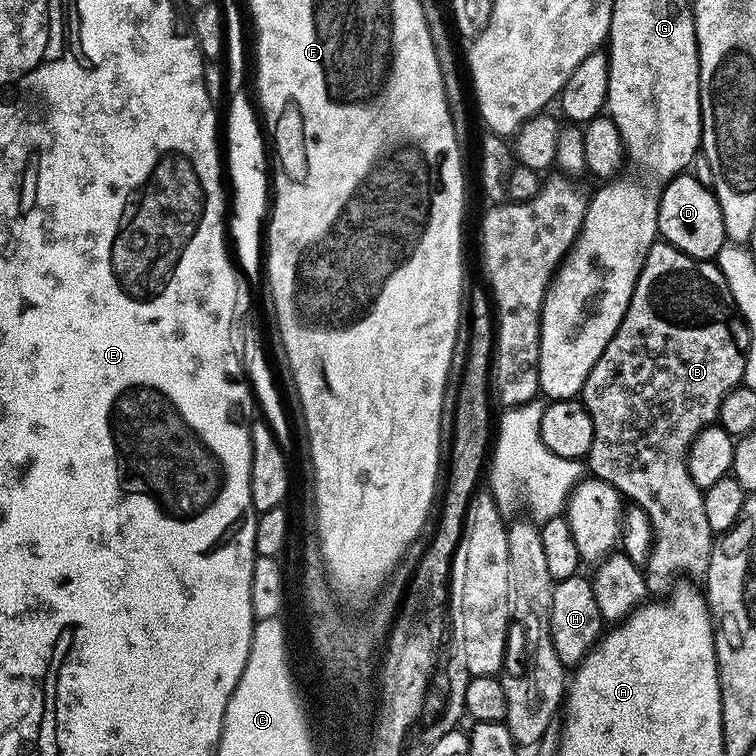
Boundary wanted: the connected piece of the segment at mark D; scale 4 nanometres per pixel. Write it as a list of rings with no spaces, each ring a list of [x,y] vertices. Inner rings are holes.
[[[681,174],[663,185],[659,198],[659,239],[665,244],[682,250],[682,254],[690,254],[690,258],[695,260],[715,261],[716,255],[726,247],[722,210],[718,206],[715,192],[711,188],[702,186],[698,178],[690,174]]]

